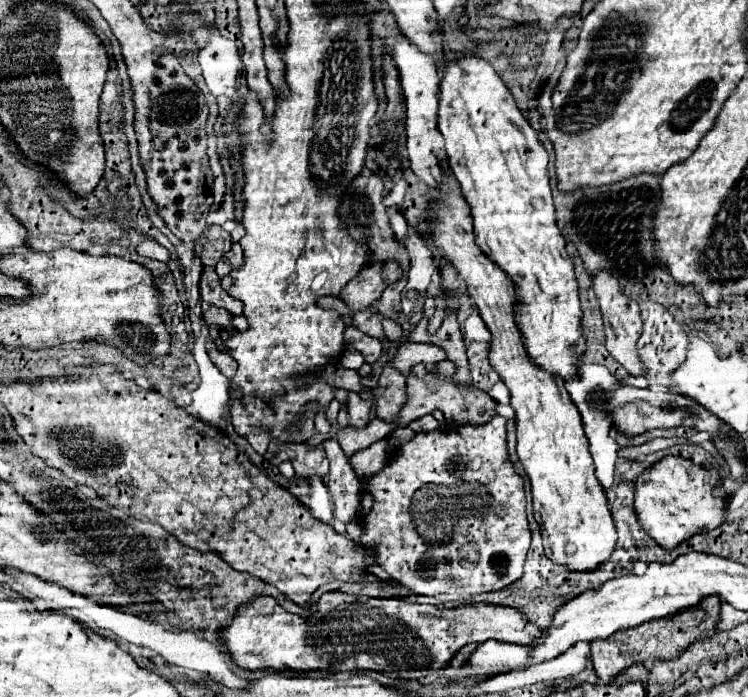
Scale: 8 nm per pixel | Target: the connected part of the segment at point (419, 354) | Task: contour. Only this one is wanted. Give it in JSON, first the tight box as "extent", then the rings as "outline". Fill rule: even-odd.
{"extent":[390,342,446,374],"outline":[[[402,342],[396,352],[394,352],[394,358],[390,362],[390,366],[398,368],[400,372],[408,374],[410,368],[418,362],[424,362],[424,364],[434,364],[434,362],[440,362],[440,360],[446,360],[446,354],[436,348],[434,344],[416,344],[416,342]]]}

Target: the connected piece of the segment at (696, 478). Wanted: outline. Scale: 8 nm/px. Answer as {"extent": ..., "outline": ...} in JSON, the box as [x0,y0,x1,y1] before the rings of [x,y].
{"extent":[634,456,726,550],"outline":[[[664,456],[660,462],[652,464],[638,476],[634,492],[634,510],[644,532],[662,548],[674,550],[694,534],[718,528],[726,518],[724,498],[712,496],[718,478],[716,470],[696,466],[680,456]]]}

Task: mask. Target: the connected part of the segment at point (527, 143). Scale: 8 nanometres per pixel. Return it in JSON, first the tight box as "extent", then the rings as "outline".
{"extent":[438,56,586,380],"outline":[[[462,56],[462,58],[452,58],[452,60],[444,60],[442,62],[442,82],[440,82],[440,94],[438,94],[438,128],[446,140],[446,154],[448,154],[448,164],[456,176],[456,180],[460,182],[460,190],[464,200],[470,204],[470,212],[474,218],[474,236],[476,236],[476,244],[480,246],[480,250],[494,262],[498,264],[510,278],[514,284],[518,284],[516,288],[516,314],[518,314],[518,328],[522,330],[524,338],[526,338],[526,352],[530,354],[530,358],[542,366],[544,370],[552,372],[552,374],[560,374],[564,380],[572,378],[578,370],[578,362],[580,356],[586,350],[586,340],[580,332],[580,318],[582,318],[582,310],[580,310],[580,298],[578,298],[578,284],[576,284],[576,276],[574,276],[574,266],[572,266],[572,258],[568,258],[566,252],[566,242],[556,226],[556,218],[554,218],[554,204],[552,204],[552,190],[548,184],[548,152],[544,148],[542,142],[538,142],[538,134],[536,130],[530,126],[530,122],[522,116],[522,112],[518,110],[510,90],[506,88],[506,84],[500,80],[500,76],[496,74],[496,70],[490,66],[490,62],[486,62],[480,56]]]}

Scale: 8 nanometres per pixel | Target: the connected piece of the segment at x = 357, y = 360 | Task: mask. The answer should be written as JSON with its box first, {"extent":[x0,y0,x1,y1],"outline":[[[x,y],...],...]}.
{"extent":[340,350,366,370],"outline":[[[346,350],[346,352],[342,352],[342,356],[340,356],[340,364],[346,366],[346,368],[358,370],[364,362],[366,362],[364,356],[362,356],[360,352],[356,352],[356,350]]]}

